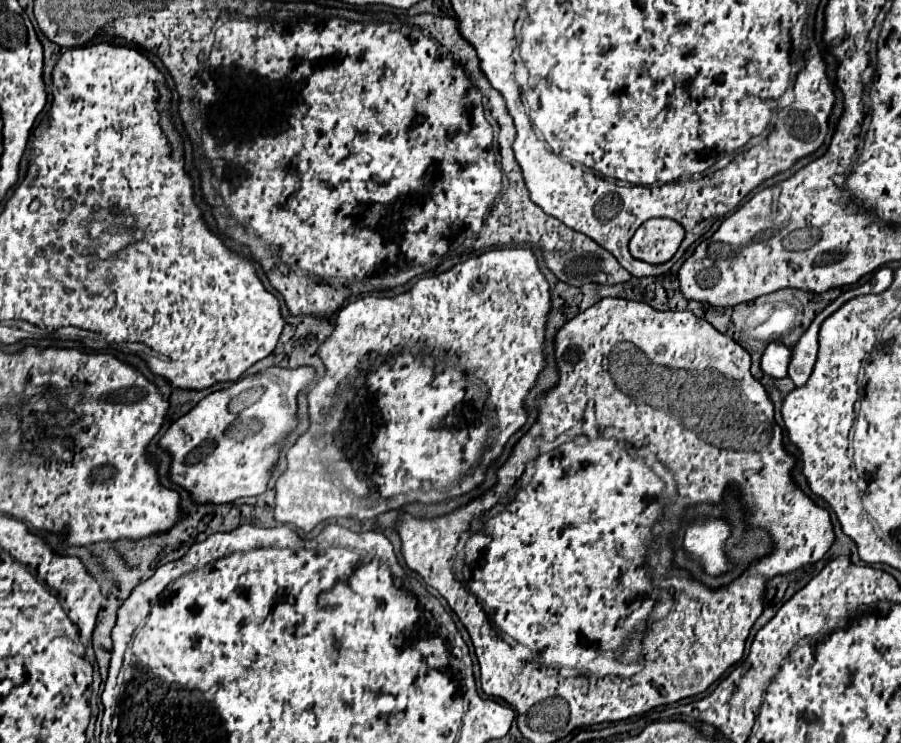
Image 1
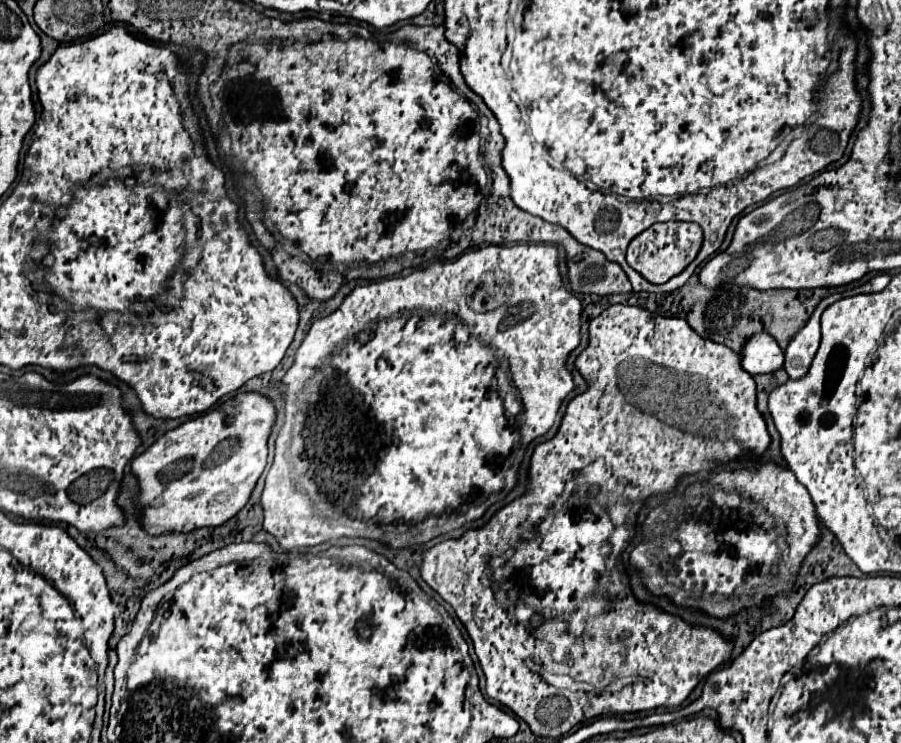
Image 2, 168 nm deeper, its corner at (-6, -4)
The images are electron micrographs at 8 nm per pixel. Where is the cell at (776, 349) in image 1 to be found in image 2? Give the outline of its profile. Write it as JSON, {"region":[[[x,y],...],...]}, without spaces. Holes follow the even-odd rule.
{"region":[[[759,332],[741,350],[741,366],[749,374],[775,374],[783,368],[785,354],[767,332]]]}

